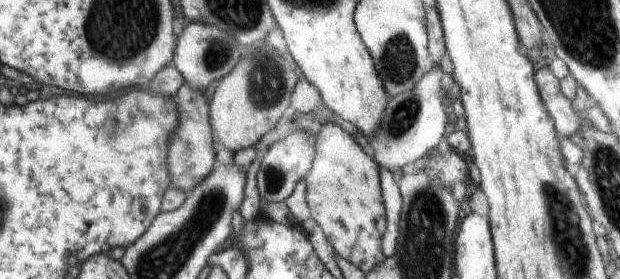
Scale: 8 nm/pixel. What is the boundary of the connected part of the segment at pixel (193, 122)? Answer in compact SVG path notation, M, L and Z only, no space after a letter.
M185 82L175 94L180 109L180 127L172 133L170 143L169 177L171 186L182 189L186 193L195 190L206 181L216 167L217 144L211 120L211 102L206 96L207 89L198 91L192 83Z

